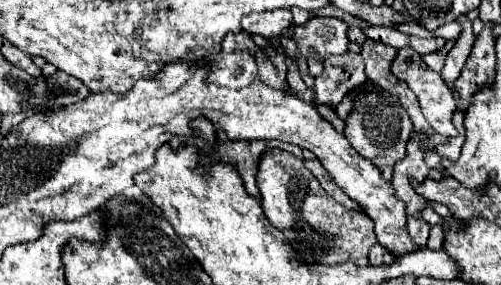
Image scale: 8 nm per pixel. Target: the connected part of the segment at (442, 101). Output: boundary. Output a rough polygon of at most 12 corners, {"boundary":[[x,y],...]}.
{"boundary":[[400,49],[392,73],[416,93],[434,131],[456,137],[450,87],[422,55]]}

